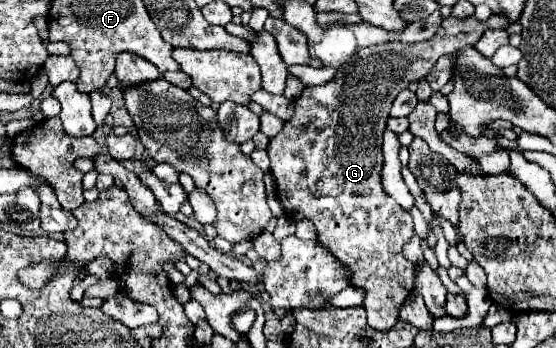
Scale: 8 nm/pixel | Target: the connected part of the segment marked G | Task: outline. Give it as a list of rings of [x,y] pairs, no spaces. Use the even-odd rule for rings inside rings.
[[[447,17],[443,19],[437,35],[429,41],[387,41],[359,49],[351,61],[339,67],[335,79],[325,85],[303,89],[303,93],[293,101],[293,117],[285,123],[281,133],[271,139],[267,147],[271,159],[271,175],[275,179],[277,195],[287,219],[301,221],[305,217],[313,221],[313,225],[317,227],[319,243],[327,247],[349,269],[349,283],[365,291],[363,307],[367,311],[367,323],[377,331],[391,329],[399,321],[399,307],[413,291],[417,269],[403,257],[403,245],[415,235],[413,217],[381,189],[381,137],[389,119],[391,103],[399,91],[423,79],[439,57],[451,55],[465,45],[475,45],[483,35],[481,31],[485,29],[495,27],[487,27],[487,23],[477,21],[477,17]]]

